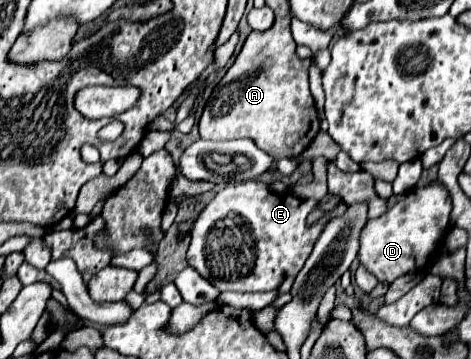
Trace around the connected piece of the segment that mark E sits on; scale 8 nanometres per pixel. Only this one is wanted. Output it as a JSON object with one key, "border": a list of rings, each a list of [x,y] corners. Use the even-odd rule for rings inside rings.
{"border":[[[248,180],[240,184],[226,186],[220,190],[214,200],[202,210],[200,218],[194,224],[192,230],[192,242],[188,250],[188,264],[206,278],[212,286],[216,286],[220,292],[236,290],[236,292],[270,292],[276,290],[286,278],[296,278],[296,274],[302,270],[306,258],[310,256],[310,250],[324,226],[324,222],[318,222],[318,226],[306,228],[306,218],[310,210],[314,208],[316,200],[300,200],[294,194],[274,194],[268,190],[268,186],[262,180]]]}

